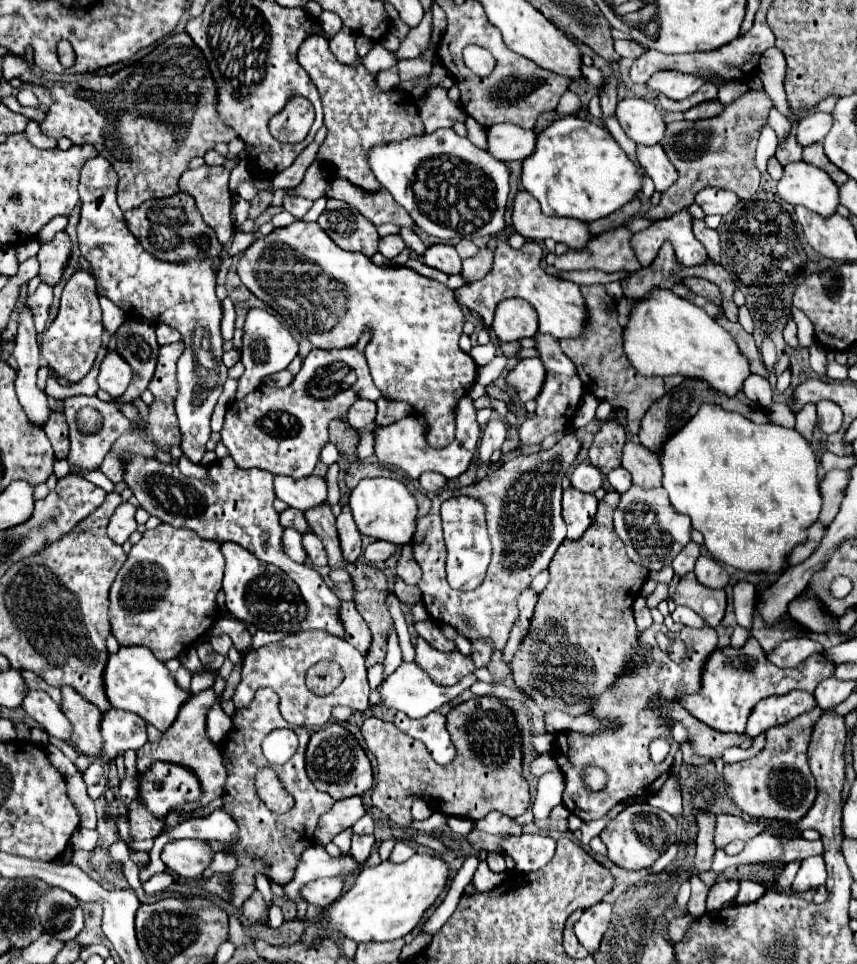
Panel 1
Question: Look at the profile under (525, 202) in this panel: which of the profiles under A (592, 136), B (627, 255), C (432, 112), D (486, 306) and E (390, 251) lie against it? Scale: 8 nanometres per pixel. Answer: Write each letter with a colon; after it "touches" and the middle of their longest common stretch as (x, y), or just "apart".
A: touches (552, 215)
B: touches (582, 247)
C: apart
D: touches (511, 218)
E: apart

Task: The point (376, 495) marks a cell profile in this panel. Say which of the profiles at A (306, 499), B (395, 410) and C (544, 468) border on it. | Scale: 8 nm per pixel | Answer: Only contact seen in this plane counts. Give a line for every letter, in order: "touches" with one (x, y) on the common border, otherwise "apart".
A: apart
B: apart
C: touches (414, 531)

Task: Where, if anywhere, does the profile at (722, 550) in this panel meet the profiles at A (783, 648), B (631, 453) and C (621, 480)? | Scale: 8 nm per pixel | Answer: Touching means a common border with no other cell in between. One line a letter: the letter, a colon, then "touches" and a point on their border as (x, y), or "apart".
A: apart
B: touches (661, 469)
C: apart

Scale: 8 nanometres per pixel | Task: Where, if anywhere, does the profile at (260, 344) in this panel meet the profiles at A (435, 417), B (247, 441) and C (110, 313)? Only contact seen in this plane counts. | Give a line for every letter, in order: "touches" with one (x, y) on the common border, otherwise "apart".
A: touches (283, 324)
B: touches (249, 392)
C: apart

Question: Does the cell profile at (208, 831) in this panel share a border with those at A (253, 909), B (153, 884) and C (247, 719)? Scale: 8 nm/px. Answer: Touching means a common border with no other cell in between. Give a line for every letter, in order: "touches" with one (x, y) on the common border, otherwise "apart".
A: apart
B: touches (153, 875)
C: touches (236, 826)

